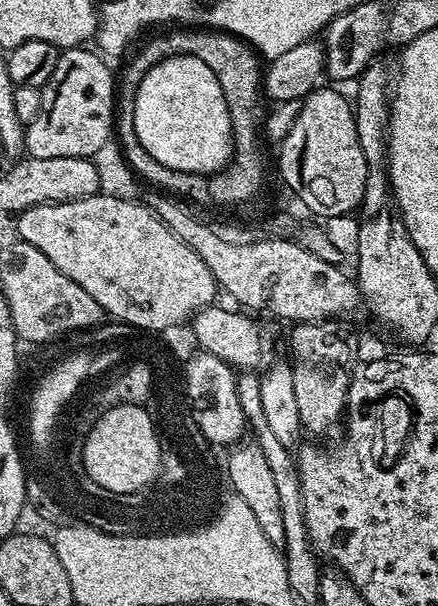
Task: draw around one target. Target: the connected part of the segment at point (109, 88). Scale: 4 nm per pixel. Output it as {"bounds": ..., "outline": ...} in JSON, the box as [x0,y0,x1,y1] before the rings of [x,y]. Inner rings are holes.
{"bounds":[25,46,117,158],"outline":[[[80,46],[60,51],[57,66],[42,87],[41,110],[25,128],[28,157],[95,158],[107,139],[112,139],[117,83],[111,77],[110,63],[98,51],[89,49]]]}

